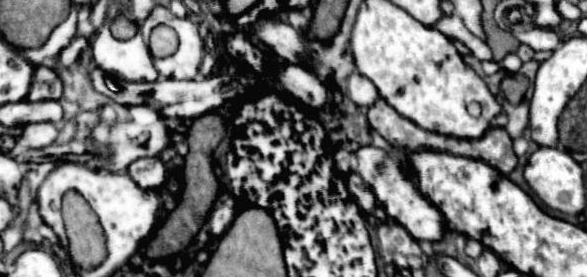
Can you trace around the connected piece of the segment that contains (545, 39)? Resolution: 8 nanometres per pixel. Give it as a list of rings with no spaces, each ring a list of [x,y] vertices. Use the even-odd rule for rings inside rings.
[[[533,27],[529,31],[517,31],[515,37],[535,51],[551,51],[559,45],[559,35],[547,27]]]

